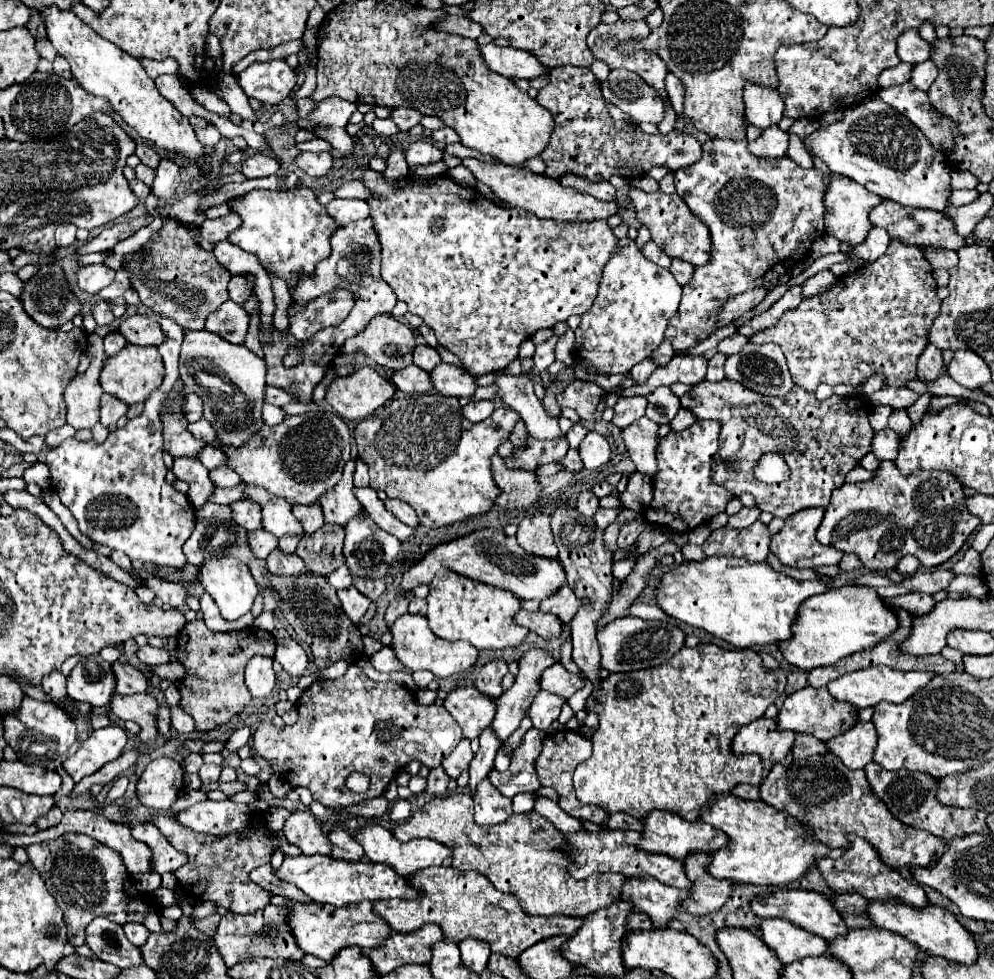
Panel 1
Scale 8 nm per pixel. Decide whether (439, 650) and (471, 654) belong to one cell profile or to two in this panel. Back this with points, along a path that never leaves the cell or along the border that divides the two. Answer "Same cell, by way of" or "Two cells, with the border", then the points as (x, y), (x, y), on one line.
Same cell, by way of (455, 651)

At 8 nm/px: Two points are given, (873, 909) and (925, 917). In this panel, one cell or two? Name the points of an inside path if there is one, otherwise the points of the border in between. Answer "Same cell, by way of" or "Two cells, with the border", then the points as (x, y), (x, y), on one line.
Same cell, by way of (902, 927)

